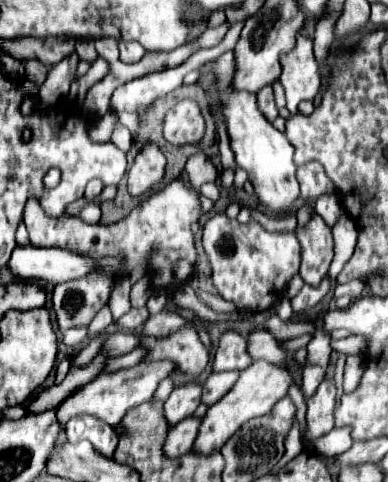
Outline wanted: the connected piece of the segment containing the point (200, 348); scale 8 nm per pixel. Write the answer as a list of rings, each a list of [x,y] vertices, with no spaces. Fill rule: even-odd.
[[[178,330],[178,334],[170,334],[170,338],[162,338],[162,342],[142,342],[150,348],[146,360],[162,360],[170,358],[178,364],[180,372],[186,372],[192,380],[204,370],[208,362],[208,348],[200,342],[194,330]]]

